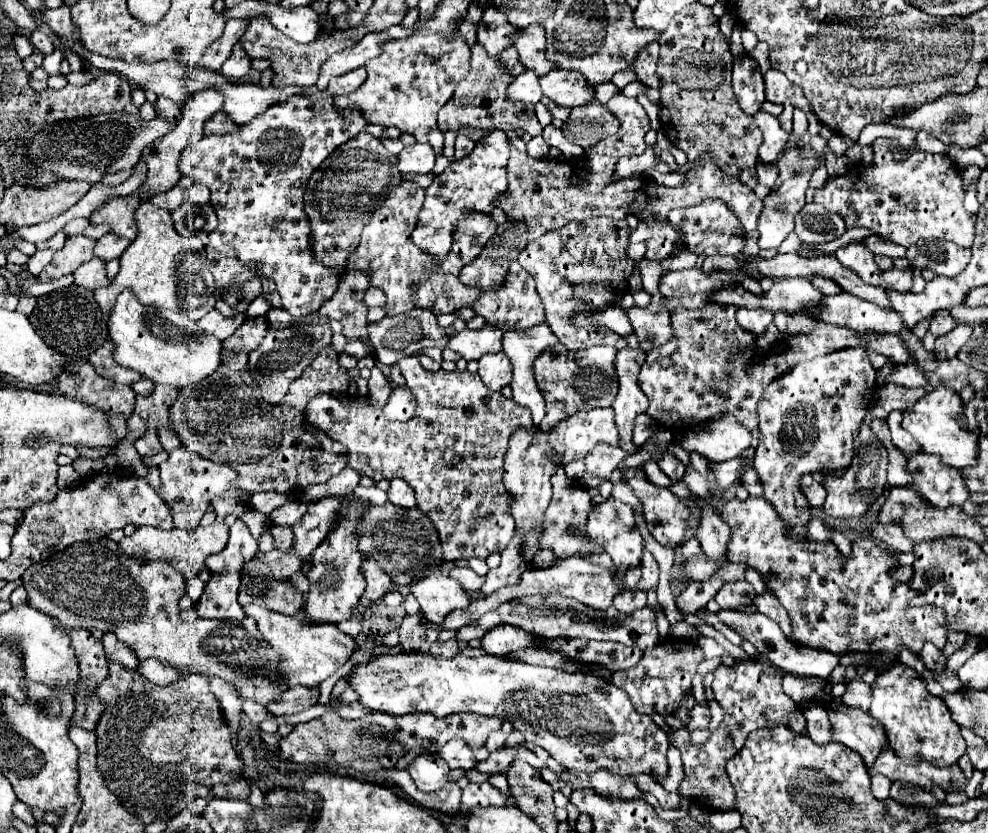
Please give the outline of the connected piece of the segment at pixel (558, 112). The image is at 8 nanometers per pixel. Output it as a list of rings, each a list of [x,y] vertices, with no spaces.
[[[543,97],[543,103],[551,109],[553,117],[557,117],[557,119],[561,119],[561,121],[567,121],[567,119],[569,119],[569,115],[571,115],[571,109],[569,109],[569,107],[561,107],[561,105],[553,103],[553,101],[547,99],[547,97]]]

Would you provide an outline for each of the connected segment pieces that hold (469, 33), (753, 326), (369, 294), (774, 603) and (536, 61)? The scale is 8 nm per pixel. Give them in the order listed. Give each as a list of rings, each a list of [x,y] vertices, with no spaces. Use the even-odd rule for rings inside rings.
[[[467,17],[465,21],[461,21],[459,25],[457,25],[457,29],[459,29],[459,33],[465,37],[465,41],[469,43],[469,45],[473,45],[475,41],[477,41],[477,37],[475,37],[475,23]]]
[[[737,309],[737,321],[753,331],[757,337],[765,335],[767,331],[767,325],[773,321],[773,313],[771,311],[763,311],[763,309],[757,309],[757,311],[751,311],[751,309]]]
[[[369,287],[367,291],[365,291],[365,297],[363,297],[363,303],[367,305],[367,307],[381,307],[381,309],[385,309],[385,293],[381,291],[381,289],[377,289],[377,287]]]
[[[769,593],[759,595],[755,599],[755,607],[757,607],[759,613],[767,615],[769,619],[773,619],[787,637],[791,637],[791,621],[789,621],[789,615],[787,615],[787,611],[779,605],[779,601],[773,595],[769,595]]]
[[[531,25],[521,33],[513,35],[513,45],[527,69],[533,69],[537,75],[545,75],[551,69],[557,69],[557,63],[551,63],[545,57],[545,31],[543,25]]]

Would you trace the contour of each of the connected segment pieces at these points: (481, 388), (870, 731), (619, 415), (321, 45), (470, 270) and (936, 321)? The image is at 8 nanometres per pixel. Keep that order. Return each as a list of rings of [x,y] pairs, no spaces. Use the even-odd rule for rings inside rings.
[[[417,355],[401,359],[397,367],[405,377],[407,387],[413,389],[413,395],[417,397],[417,413],[411,421],[391,423],[383,419],[381,409],[371,405],[367,395],[361,395],[353,403],[343,403],[323,393],[313,397],[303,411],[307,431],[323,431],[327,437],[339,437],[335,441],[341,441],[351,449],[349,467],[365,473],[375,481],[395,477],[405,479],[415,491],[417,507],[435,523],[441,535],[445,559],[455,561],[477,557],[485,561],[491,553],[503,551],[503,547],[507,547],[515,533],[515,521],[511,519],[511,515],[507,515],[509,503],[507,489],[503,487],[503,459],[507,453],[507,443],[515,429],[527,429],[531,433],[537,431],[531,423],[531,411],[519,407],[513,399],[505,399],[501,391],[487,389],[479,375],[471,371],[455,369],[447,373],[441,369],[437,373],[429,373],[421,367]]]
[[[843,707],[837,713],[829,711],[829,717],[833,723],[833,739],[857,751],[867,769],[873,767],[879,751],[889,747],[883,725],[877,719],[871,719],[869,713]]]
[[[615,363],[615,367],[619,375],[619,393],[613,401],[613,411],[615,423],[619,427],[619,447],[631,455],[637,451],[633,445],[635,417],[647,411],[649,401],[637,385],[637,373],[623,373],[623,363]]]
[[[259,15],[259,17],[253,17],[247,31],[249,35],[243,35],[241,37],[241,43],[243,43],[243,49],[247,51],[247,55],[251,59],[257,59],[257,49],[259,49],[259,59],[261,59],[261,49],[267,49],[263,51],[263,59],[271,61],[271,67],[275,71],[275,79],[273,79],[273,85],[275,87],[285,87],[285,85],[301,85],[301,87],[309,87],[317,81],[319,77],[319,67],[321,63],[335,51],[339,51],[339,43],[341,43],[341,37],[343,37],[343,31],[335,31],[335,33],[321,33],[321,37],[313,43],[297,43],[289,37],[285,37],[281,31],[277,31],[269,17],[265,15]],[[249,43],[249,45],[247,45]]]
[[[489,241],[483,253],[473,263],[461,269],[459,279],[463,285],[477,287],[481,291],[499,289],[509,273],[509,263],[515,261],[519,253],[521,251],[513,251],[511,247],[499,247]]]
[[[943,309],[943,311],[937,311],[937,313],[933,315],[929,329],[933,331],[933,335],[935,335],[935,337],[939,337],[939,335],[949,333],[955,325],[957,325],[957,323],[955,323],[955,319],[951,317],[951,313],[949,313],[947,309]]]

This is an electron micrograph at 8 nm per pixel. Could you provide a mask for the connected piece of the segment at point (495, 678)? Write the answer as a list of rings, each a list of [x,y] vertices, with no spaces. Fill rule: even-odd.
[[[467,647],[455,657],[435,657],[429,653],[403,653],[375,659],[369,665],[359,665],[347,675],[349,685],[359,693],[359,701],[371,711],[389,715],[433,713],[447,717],[451,713],[479,713],[511,721],[515,729],[527,735],[527,741],[541,745],[555,761],[569,771],[609,769],[613,775],[635,777],[637,773],[655,771],[659,777],[667,773],[667,735],[653,723],[649,715],[639,715],[627,693],[613,683],[585,673],[567,673],[563,669],[535,667],[517,659],[487,655],[481,647]]]

